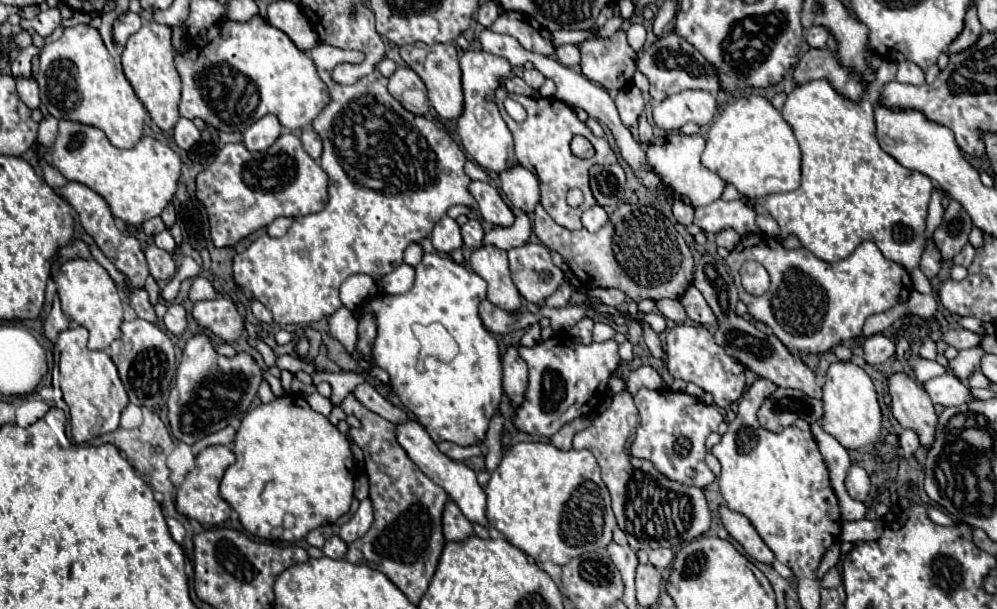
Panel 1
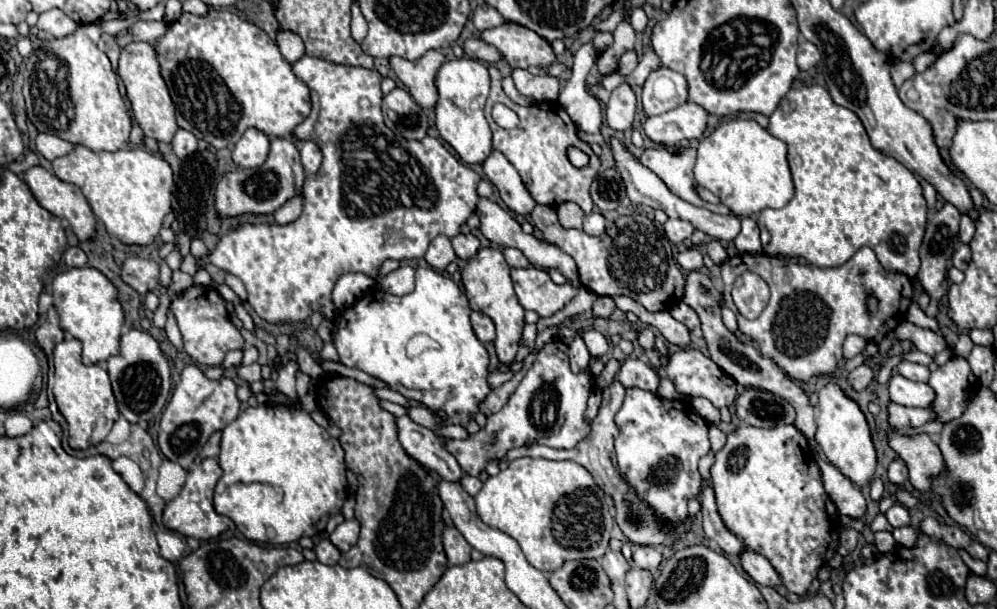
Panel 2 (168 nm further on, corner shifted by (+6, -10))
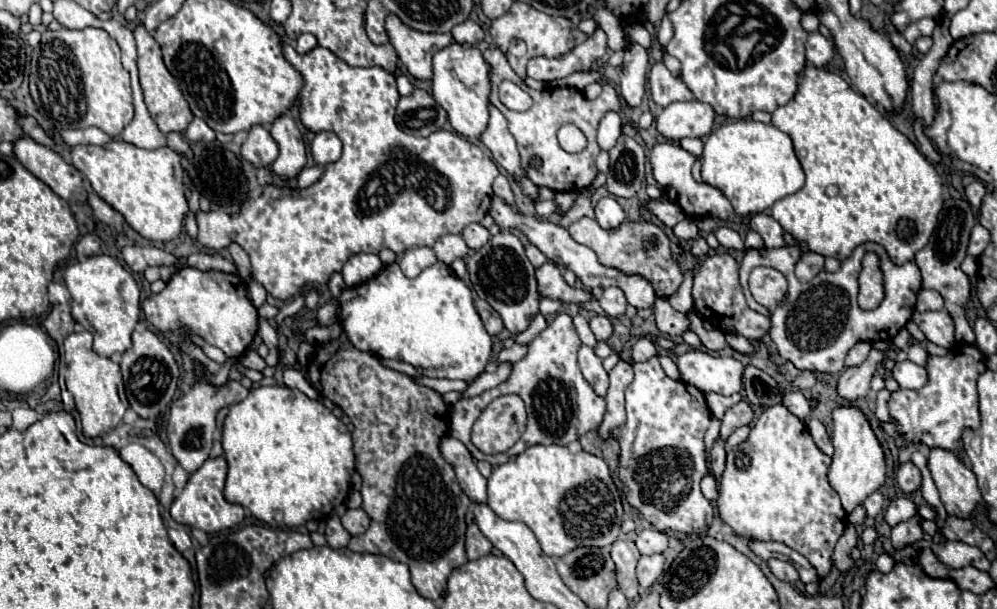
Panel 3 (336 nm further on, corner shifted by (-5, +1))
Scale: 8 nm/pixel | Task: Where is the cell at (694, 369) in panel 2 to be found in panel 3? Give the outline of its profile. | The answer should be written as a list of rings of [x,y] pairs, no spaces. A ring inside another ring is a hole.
[[[689,350],[677,358],[677,366],[683,376],[683,382],[699,388],[703,394],[717,392],[721,396],[731,396],[743,388],[743,364],[735,358],[717,356],[717,354],[701,352],[701,350]]]

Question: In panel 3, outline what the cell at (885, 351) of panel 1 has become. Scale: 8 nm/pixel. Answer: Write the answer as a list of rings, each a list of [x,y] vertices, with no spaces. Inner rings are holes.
[[[873,348],[863,364],[845,368],[839,376],[839,394],[847,400],[867,396],[871,390],[871,378],[877,372],[877,366],[881,364],[881,360],[883,360],[883,352]]]

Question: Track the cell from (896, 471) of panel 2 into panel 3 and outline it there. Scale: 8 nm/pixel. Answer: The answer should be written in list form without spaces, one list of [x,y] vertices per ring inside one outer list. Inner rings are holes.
[[[911,460],[899,466],[899,470],[897,470],[897,486],[905,494],[911,494],[921,486],[921,470]]]

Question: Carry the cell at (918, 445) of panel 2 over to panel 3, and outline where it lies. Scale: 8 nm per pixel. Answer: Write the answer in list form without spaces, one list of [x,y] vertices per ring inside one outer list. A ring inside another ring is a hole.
[[[931,448],[927,468],[933,476],[947,514],[969,518],[981,500],[973,470],[967,468],[955,452],[943,448]]]

